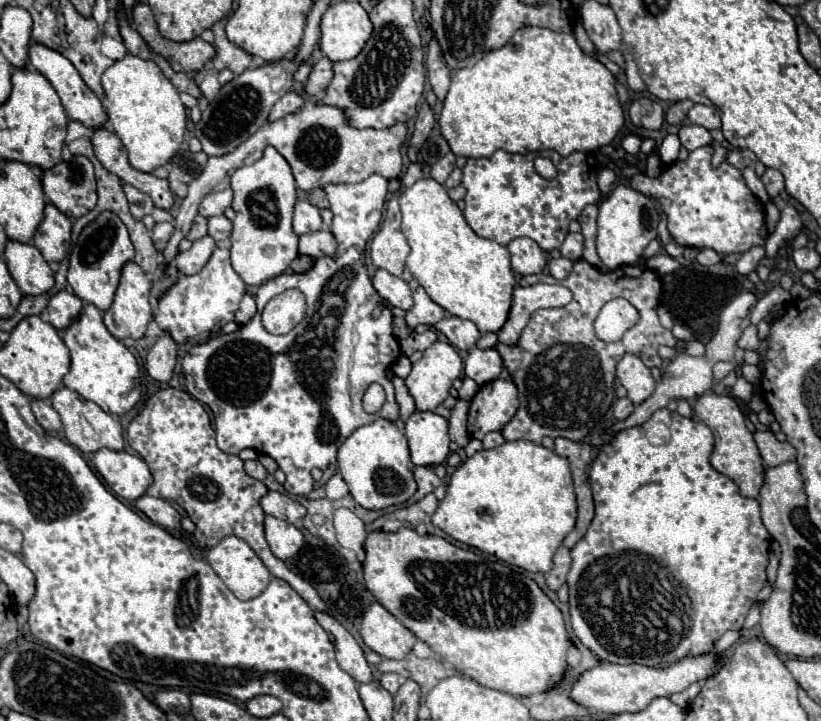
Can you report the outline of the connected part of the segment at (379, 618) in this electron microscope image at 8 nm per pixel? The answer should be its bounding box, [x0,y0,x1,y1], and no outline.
[360,603,416,659]

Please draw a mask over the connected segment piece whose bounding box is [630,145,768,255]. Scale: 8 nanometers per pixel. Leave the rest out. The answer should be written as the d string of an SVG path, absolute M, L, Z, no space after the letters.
M710 145L700 147L692 151L686 161L666 165L660 177L650 179L640 173L630 179L630 185L658 201L660 209L668 215L668 231L684 247L710 247L718 255L726 255L744 253L754 245L764 245L768 231L762 201L752 195L742 173L730 163L724 161L720 167L712 167L712 153L714 149Z

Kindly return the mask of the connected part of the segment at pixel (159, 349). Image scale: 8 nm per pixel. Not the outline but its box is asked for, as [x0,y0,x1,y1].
[146,335,176,383]

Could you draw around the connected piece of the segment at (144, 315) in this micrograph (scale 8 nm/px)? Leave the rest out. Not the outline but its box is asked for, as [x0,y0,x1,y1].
[104,261,150,339]

